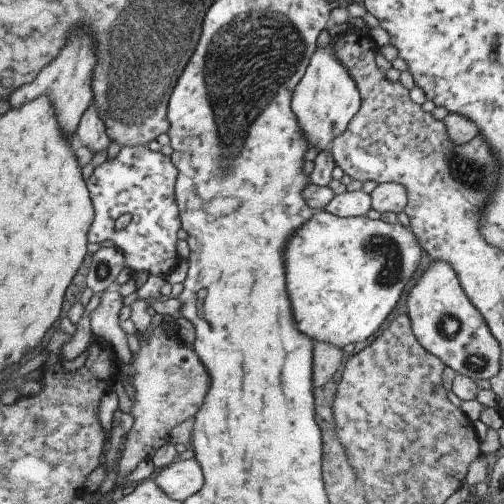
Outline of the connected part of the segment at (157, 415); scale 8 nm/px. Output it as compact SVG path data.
M136 299L130 307L130 320L135 326L135 335L139 348L131 358L133 366L133 398L129 415L133 418L133 424L126 433L125 446L119 456L117 474L113 486L124 479L135 469L141 461L151 459L161 446L168 442L170 427L192 418L199 410L207 388L209 388L209 376L201 362L196 358L195 352L187 348L183 341L174 332L174 322L169 323L168 331L157 326L151 330L147 338L141 334L149 328L150 317L147 315L148 300Z

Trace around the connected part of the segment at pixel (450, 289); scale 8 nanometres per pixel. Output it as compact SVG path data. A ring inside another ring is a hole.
M435 261L421 272L407 292L405 312L417 342L437 356L445 367L473 381L489 380L498 374L501 368L499 344L461 290L457 276L447 262Z

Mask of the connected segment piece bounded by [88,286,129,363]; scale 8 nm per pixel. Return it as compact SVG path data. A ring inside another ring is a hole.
M114 286L103 291L99 297L99 306L88 312L89 326L93 334L100 336L103 342L111 348L118 361L129 363L129 350L123 350L128 344L125 344L123 330L118 324L123 298Z

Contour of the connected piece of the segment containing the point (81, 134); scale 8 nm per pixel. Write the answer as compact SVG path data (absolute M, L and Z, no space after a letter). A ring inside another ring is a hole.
M93 102L85 108L77 128L75 128L75 135L76 144L85 146L93 154L107 150L110 141L105 133L105 126L103 126L101 118L97 116L97 106Z

